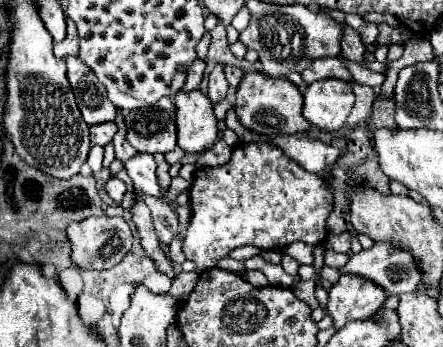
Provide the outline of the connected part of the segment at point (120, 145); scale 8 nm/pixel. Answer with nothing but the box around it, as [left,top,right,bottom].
[113,116,137,164]

